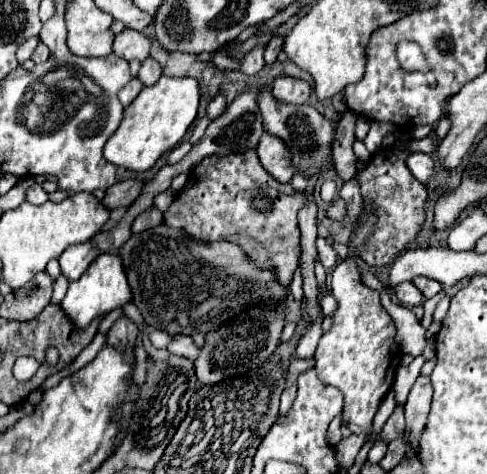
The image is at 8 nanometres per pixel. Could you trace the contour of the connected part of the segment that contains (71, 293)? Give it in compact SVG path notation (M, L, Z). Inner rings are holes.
M100 254L88 266L88 270L82 274L80 280L70 282L66 296L58 306L62 308L62 312L66 314L70 324L74 324L74 328L82 330L82 328L88 328L96 316L102 316L114 308L120 308L130 298L132 298L132 294L130 294L130 286L128 286L124 268L122 268L122 260L116 254Z

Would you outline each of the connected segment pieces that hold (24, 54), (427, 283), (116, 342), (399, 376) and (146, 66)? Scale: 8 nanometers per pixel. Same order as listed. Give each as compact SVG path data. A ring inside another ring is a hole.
M30 38L30 40L26 40L20 48L18 48L18 52L16 52L16 58L18 58L18 62L22 64L22 62L26 62L26 60L30 60L30 56L32 56L32 52L34 52L34 48L38 46L38 38Z
M418 276L412 280L412 284L424 294L424 298L432 298L434 294L438 294L442 290L442 284L432 280L432 278L424 278L424 276Z
M126 316L118 318L112 328L108 330L108 336L106 336L106 344L114 346L114 348L122 348L124 344L134 344L136 342L136 334L138 334L138 328L132 320L128 320Z
M416 356L412 360L412 364L408 366L402 366L396 371L396 376L394 383L392 385L392 390L396 392L396 402L398 404L405 404L408 394L416 382L416 378L420 376L420 368L424 366L426 358L424 356Z
M146 58L140 66L140 72L138 72L138 80L142 80L144 86L152 86L158 82L158 78L162 76L162 68L160 64L154 60L154 58Z

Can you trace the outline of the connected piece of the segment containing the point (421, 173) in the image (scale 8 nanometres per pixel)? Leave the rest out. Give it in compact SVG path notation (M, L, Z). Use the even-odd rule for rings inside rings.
M422 152L412 154L412 156L406 160L406 164L408 164L410 172L414 174L414 178L416 178L418 182L422 182L422 184L426 184L426 182L432 178L432 174L434 174L434 160L432 160L432 156L428 156L428 154L422 154Z

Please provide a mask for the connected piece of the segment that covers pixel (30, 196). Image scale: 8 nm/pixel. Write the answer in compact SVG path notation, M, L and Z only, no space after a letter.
M34 184L32 188L28 188L28 192L26 192L26 202L30 202L30 204L42 204L42 202L46 202L48 200L48 194L44 192L44 188L40 186L40 184Z

